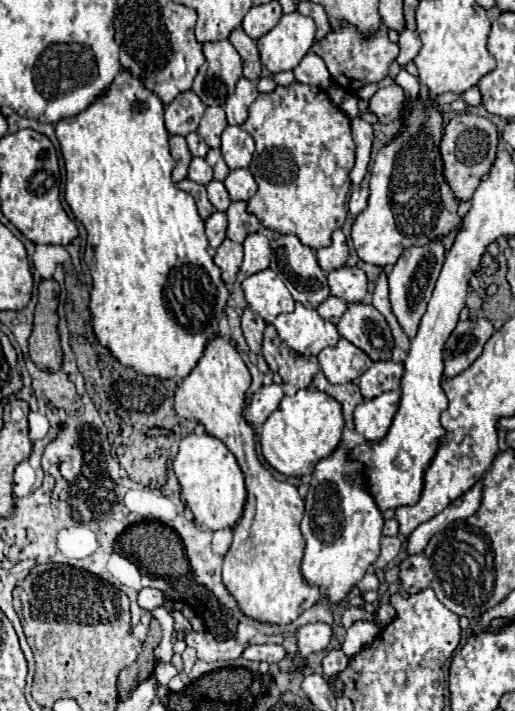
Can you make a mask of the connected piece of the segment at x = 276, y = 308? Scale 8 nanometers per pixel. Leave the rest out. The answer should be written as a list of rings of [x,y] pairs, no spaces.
[[[264,269],[246,277],[242,281],[242,291],[248,307],[266,323],[272,323],[280,313],[294,311],[294,299],[288,287],[272,269]]]

